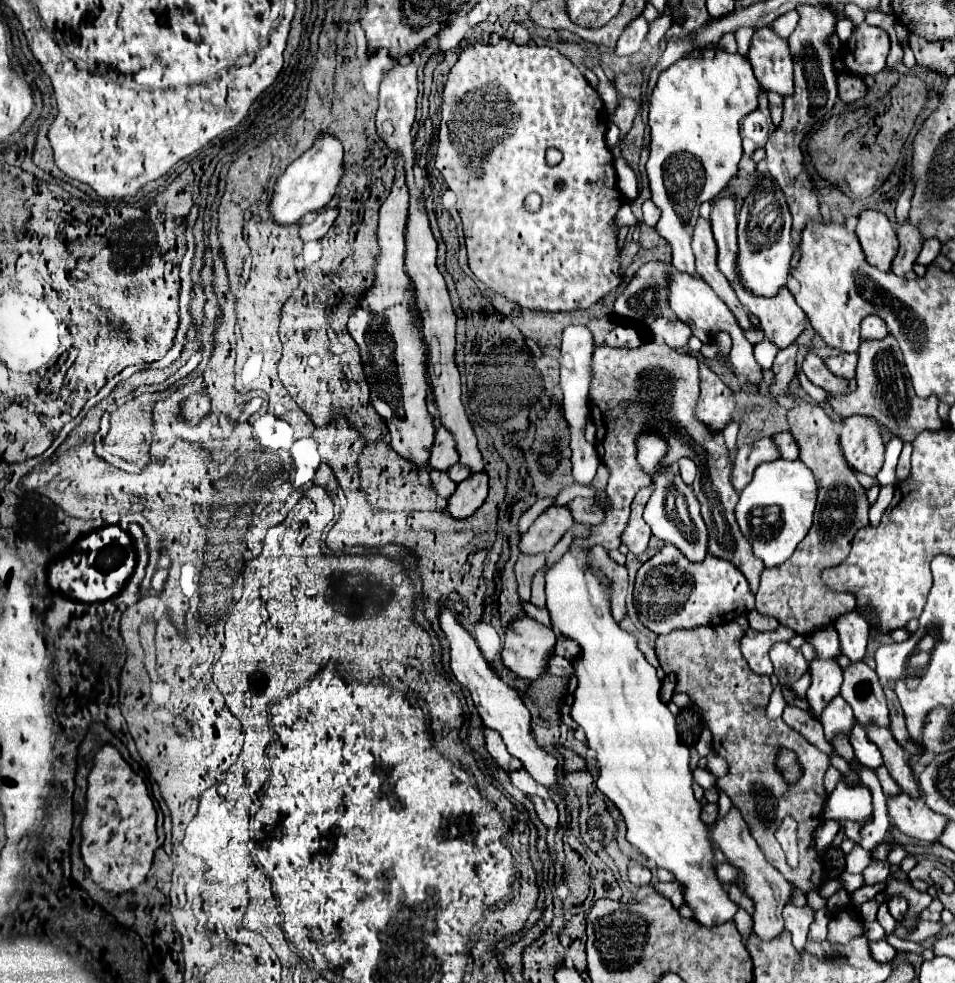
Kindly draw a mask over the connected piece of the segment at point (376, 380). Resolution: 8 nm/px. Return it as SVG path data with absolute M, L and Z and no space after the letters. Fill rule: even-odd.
M398 168L392 192L380 208L380 254L374 264L376 282L350 316L348 330L360 346L364 372L372 390L372 406L388 424L392 448L418 468L428 468L428 452L434 444L436 428L426 410L426 350L422 348L422 338L414 328L416 314L410 310L412 294L404 272L404 224L408 220L408 200L410 196L408 186L404 184L404 172Z

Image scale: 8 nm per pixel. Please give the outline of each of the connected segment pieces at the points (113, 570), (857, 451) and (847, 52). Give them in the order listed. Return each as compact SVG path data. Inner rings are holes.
M104 526L102 530L94 530L82 540L86 542L76 544L68 558L62 558L50 566L48 574L50 580L54 580L50 586L64 596L80 602L102 602L120 594L136 566L136 548L132 536L120 526ZM94 566L98 566L98 570Z
M850 416L844 420L840 434L842 452L856 472L876 476L884 464L884 442L876 420Z
M860 24L854 28L852 38L844 44L844 60L850 72L858 76L878 74L886 66L886 56L890 52L890 38L884 30Z

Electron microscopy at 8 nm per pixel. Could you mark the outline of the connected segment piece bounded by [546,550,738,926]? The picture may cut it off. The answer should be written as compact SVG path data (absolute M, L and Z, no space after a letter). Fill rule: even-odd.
M568 550L560 562L546 572L546 608L550 610L554 632L576 640L582 646L582 656L574 662L578 688L574 692L572 718L584 728L588 736L588 748L598 754L596 760L600 766L600 778L596 784L598 790L608 796L622 812L628 826L626 840L658 868L666 868L674 874L674 880L684 890L684 902L694 912L698 924L718 926L722 920L734 918L738 904L728 898L728 892L716 876L714 844L708 836L710 828L702 822L702 804L694 798L692 792L690 750L678 736L674 714L660 700L662 680L656 674L656 668L650 666L642 652L636 648L636 638L614 622L606 592L608 580L590 572L586 554L588 552L584 550Z

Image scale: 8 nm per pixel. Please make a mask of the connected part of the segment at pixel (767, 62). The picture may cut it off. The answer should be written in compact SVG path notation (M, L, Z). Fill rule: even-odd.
M758 28L754 32L748 58L754 68L754 76L760 80L764 90L778 92L780 96L792 96L792 54L786 40L778 38L770 28Z

